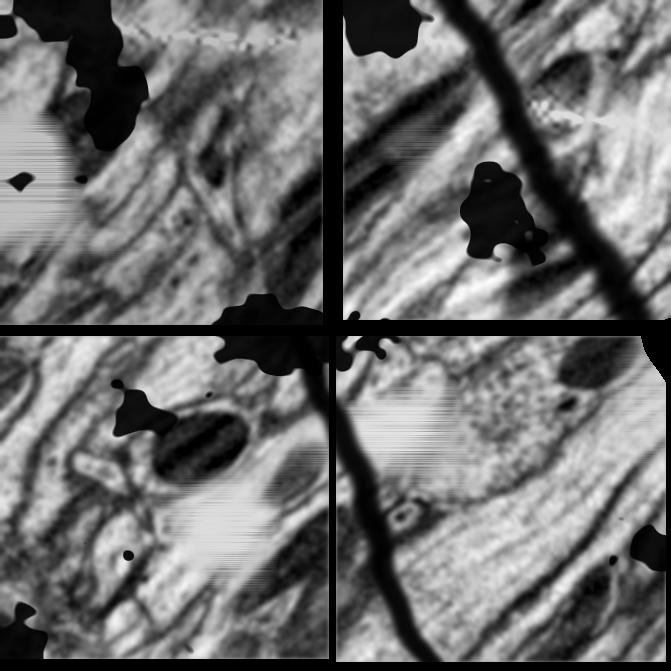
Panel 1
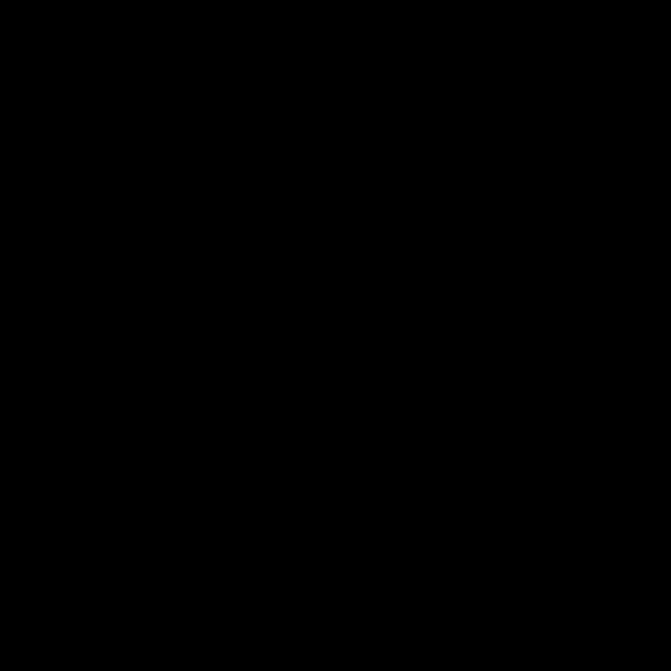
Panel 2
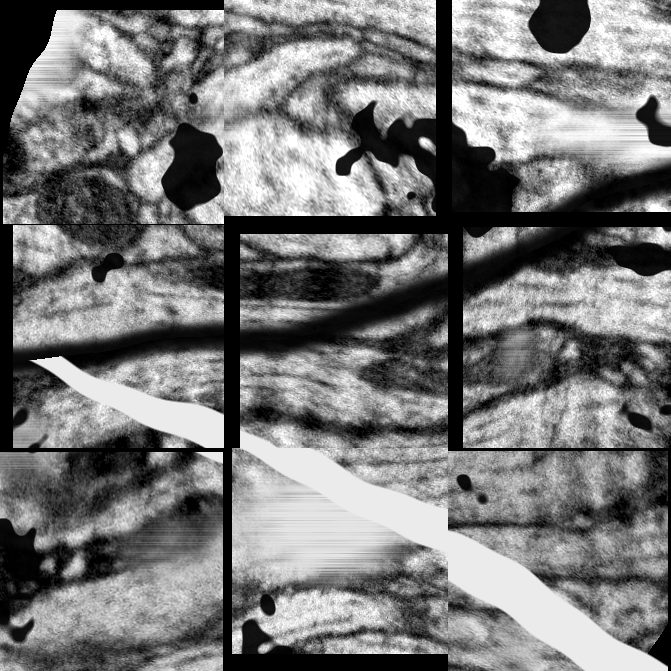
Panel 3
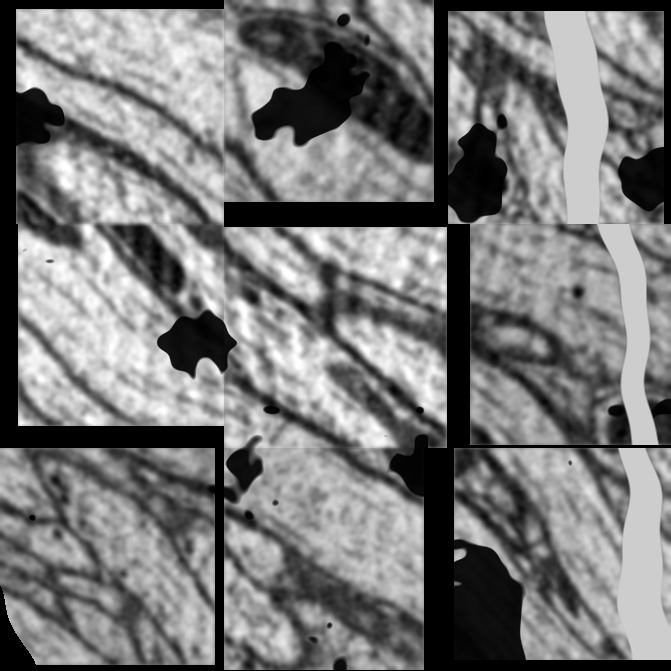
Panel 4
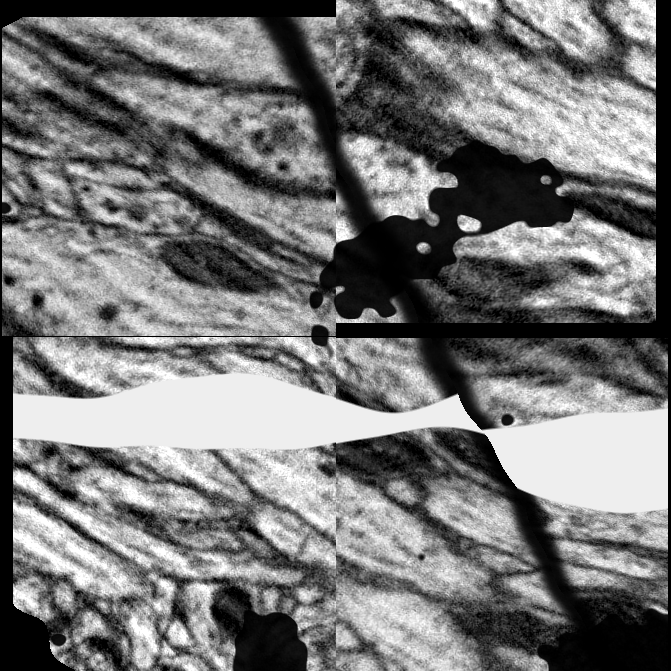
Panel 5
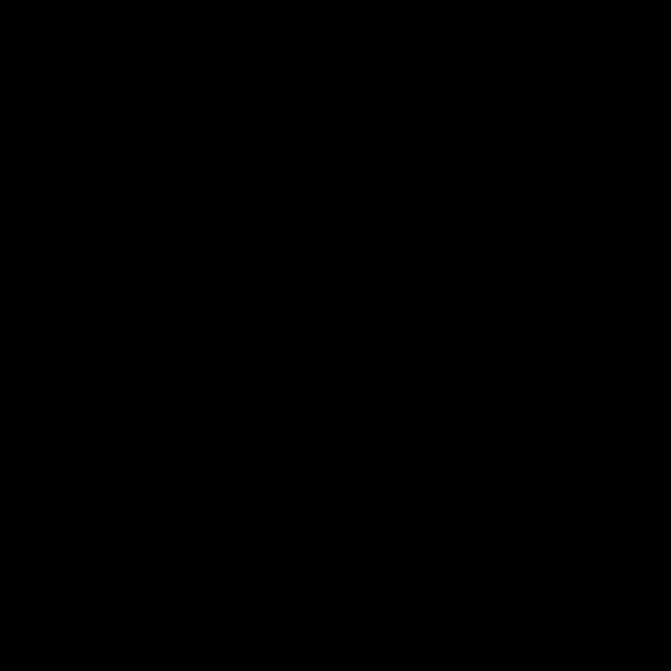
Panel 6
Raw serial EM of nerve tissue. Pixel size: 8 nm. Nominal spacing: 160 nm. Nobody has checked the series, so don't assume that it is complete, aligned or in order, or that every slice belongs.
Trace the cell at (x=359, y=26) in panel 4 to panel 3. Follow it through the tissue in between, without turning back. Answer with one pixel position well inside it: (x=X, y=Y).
(x=171, y=216)

